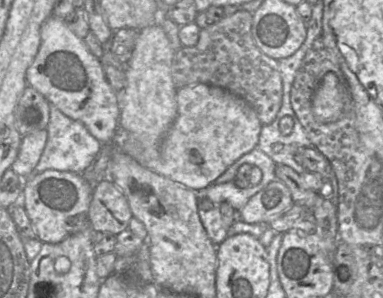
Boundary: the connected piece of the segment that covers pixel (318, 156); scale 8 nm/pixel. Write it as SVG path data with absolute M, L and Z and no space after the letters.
M299 147L294 158L306 171L319 173L324 178L326 188L316 192L331 199L336 205L338 182L328 158L316 147Z

